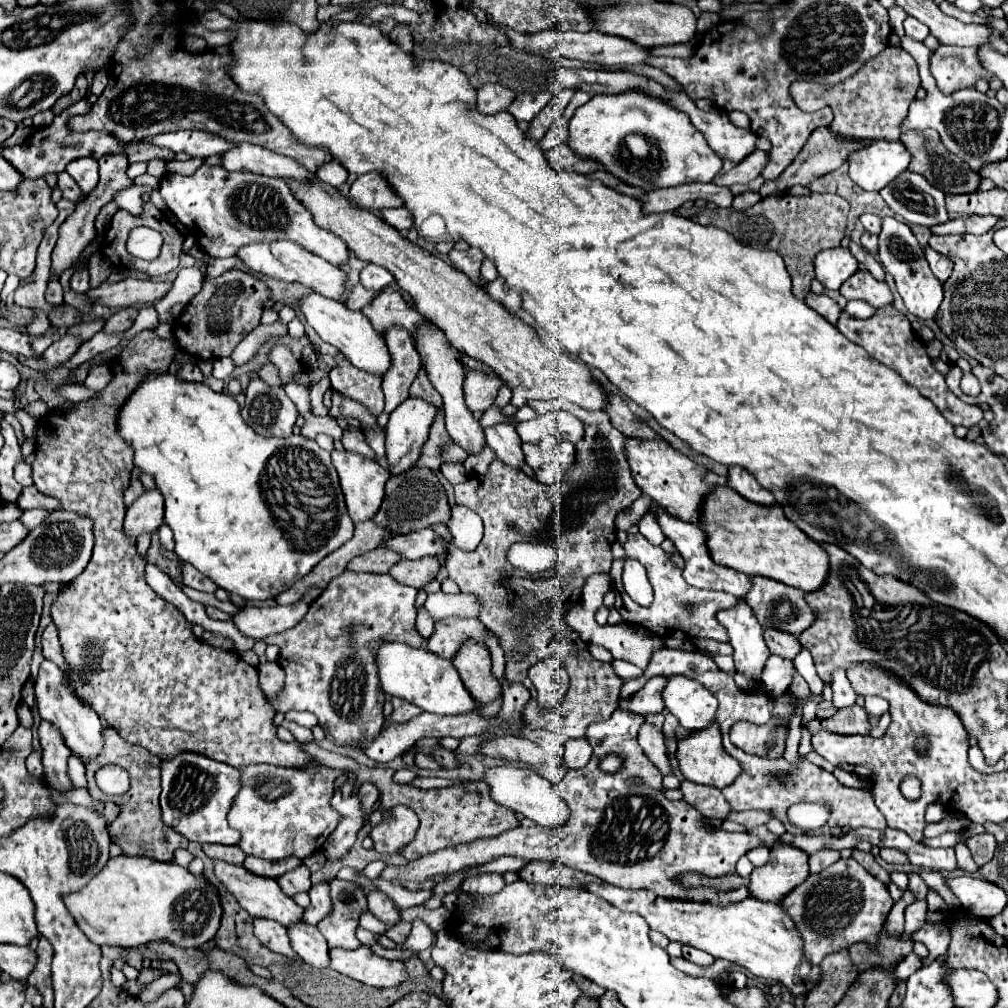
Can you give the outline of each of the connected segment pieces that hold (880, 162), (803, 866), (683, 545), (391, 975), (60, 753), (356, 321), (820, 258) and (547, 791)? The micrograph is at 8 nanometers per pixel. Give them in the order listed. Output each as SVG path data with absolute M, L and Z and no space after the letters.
M873 141L849 155L849 177L865 191L879 191L909 165L909 151L901 141Z
M775 839L771 843L771 853L769 853L769 861L763 867L755 867L751 877L742 878L737 873L731 873L717 879L709 879L695 873L695 879L683 879L687 885L695 885L695 887L707 886L715 887L719 891L725 891L732 888L746 886L751 897L763 899L763 901L781 901L783 895L787 895L791 889L795 889L799 883L803 883L809 877L809 867L807 867L807 855L805 851L799 851L797 847L791 847L789 843L783 843L781 839Z
M651 503L651 511L655 513L657 517L657 523L661 527L661 531L665 533L667 539L673 541L673 545L677 547L677 551L681 553L681 557L685 559L685 571L683 571L683 579L693 585L693 587L699 587L699 589L719 589L719 591L727 591L735 597L745 597L747 593L747 587L749 585L749 577L739 573L739 571L731 571L729 567L723 567L723 565L717 565L709 555L707 555L707 547L705 547L705 539L703 539L703 531L689 523L689 521L683 521L675 515L671 515L667 509L663 509L659 503Z
M361 945L357 949L329 949L329 969L371 987L395 987L407 979L401 961L389 961Z
M41 721L39 741L41 741L41 749L43 749L45 781L57 791L71 789L73 785L67 779L67 759L69 759L71 751L67 749L59 727L55 727L49 721Z
M307 293L303 295L299 301L297 301L297 307L299 307L299 313L305 317L305 321L317 331L317 335L335 345L355 367L361 367L363 371L369 371L369 373L379 373L383 375L387 369L389 369L389 351L387 351L387 345L385 345L385 339L373 331L369 319L365 315L361 315L359 311L351 311L345 303L339 303L339 301L333 301L333 299L327 299L319 293Z
M833 247L815 255L815 279L825 289L839 289L841 283L859 269L859 261L849 247Z
M503 763L497 767L485 769L483 781L489 785L493 801L497 801L503 807L513 809L515 813L521 813L521 815L533 819L541 827L563 827L563 823L567 821L569 809L567 809L565 801L555 793L549 779L545 779L543 775L539 775L533 769L521 769L511 763Z

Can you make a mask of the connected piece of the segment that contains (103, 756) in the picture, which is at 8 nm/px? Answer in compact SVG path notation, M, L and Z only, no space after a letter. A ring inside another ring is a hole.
M103 729L103 751L93 757L85 769L87 769L87 789L89 795L97 801L113 801L121 813L119 817L107 825L107 833L111 837L111 843L119 845L123 855L141 855L141 857L151 857L155 861L173 861L173 853L175 849L183 849L187 847L187 839L183 835L179 835L177 831L169 829L163 819L161 819L161 809L159 809L159 793L161 793L161 783L159 783L159 763L161 759L157 755L153 755L151 751L145 751L139 745L131 745L127 743L123 737L119 737L119 733L115 729ZM105 763L117 763L123 769L129 771L131 775L131 789L123 795L117 797L107 797L105 793L101 793L95 785L95 771L105 765Z

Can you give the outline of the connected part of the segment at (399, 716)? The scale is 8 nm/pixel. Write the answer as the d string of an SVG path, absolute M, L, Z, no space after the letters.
M391 699L391 703L393 703L393 713L385 719L387 723L407 723L409 719L421 713L419 707L415 707L413 703L407 703L405 699Z

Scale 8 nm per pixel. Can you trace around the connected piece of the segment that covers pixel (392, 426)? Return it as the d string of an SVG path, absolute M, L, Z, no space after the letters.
M409 397L405 399L389 417L389 423L385 427L387 433L387 461L391 465L391 473L399 475L407 469L411 469L421 453L423 443L427 441L429 429L437 417L437 409L433 403L421 399L421 397Z

